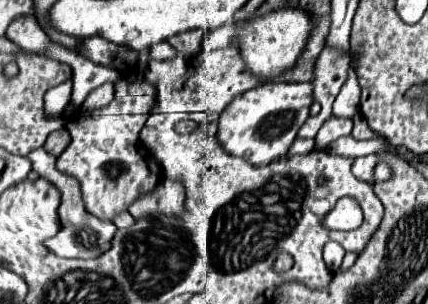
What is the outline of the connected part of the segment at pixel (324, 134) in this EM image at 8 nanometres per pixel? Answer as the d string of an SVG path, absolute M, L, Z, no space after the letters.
M332 117L328 119L322 129L318 131L316 139L314 139L314 149L316 151L322 151L326 149L332 141L336 141L338 137L342 135L350 135L352 133L352 119L338 119L338 117Z

